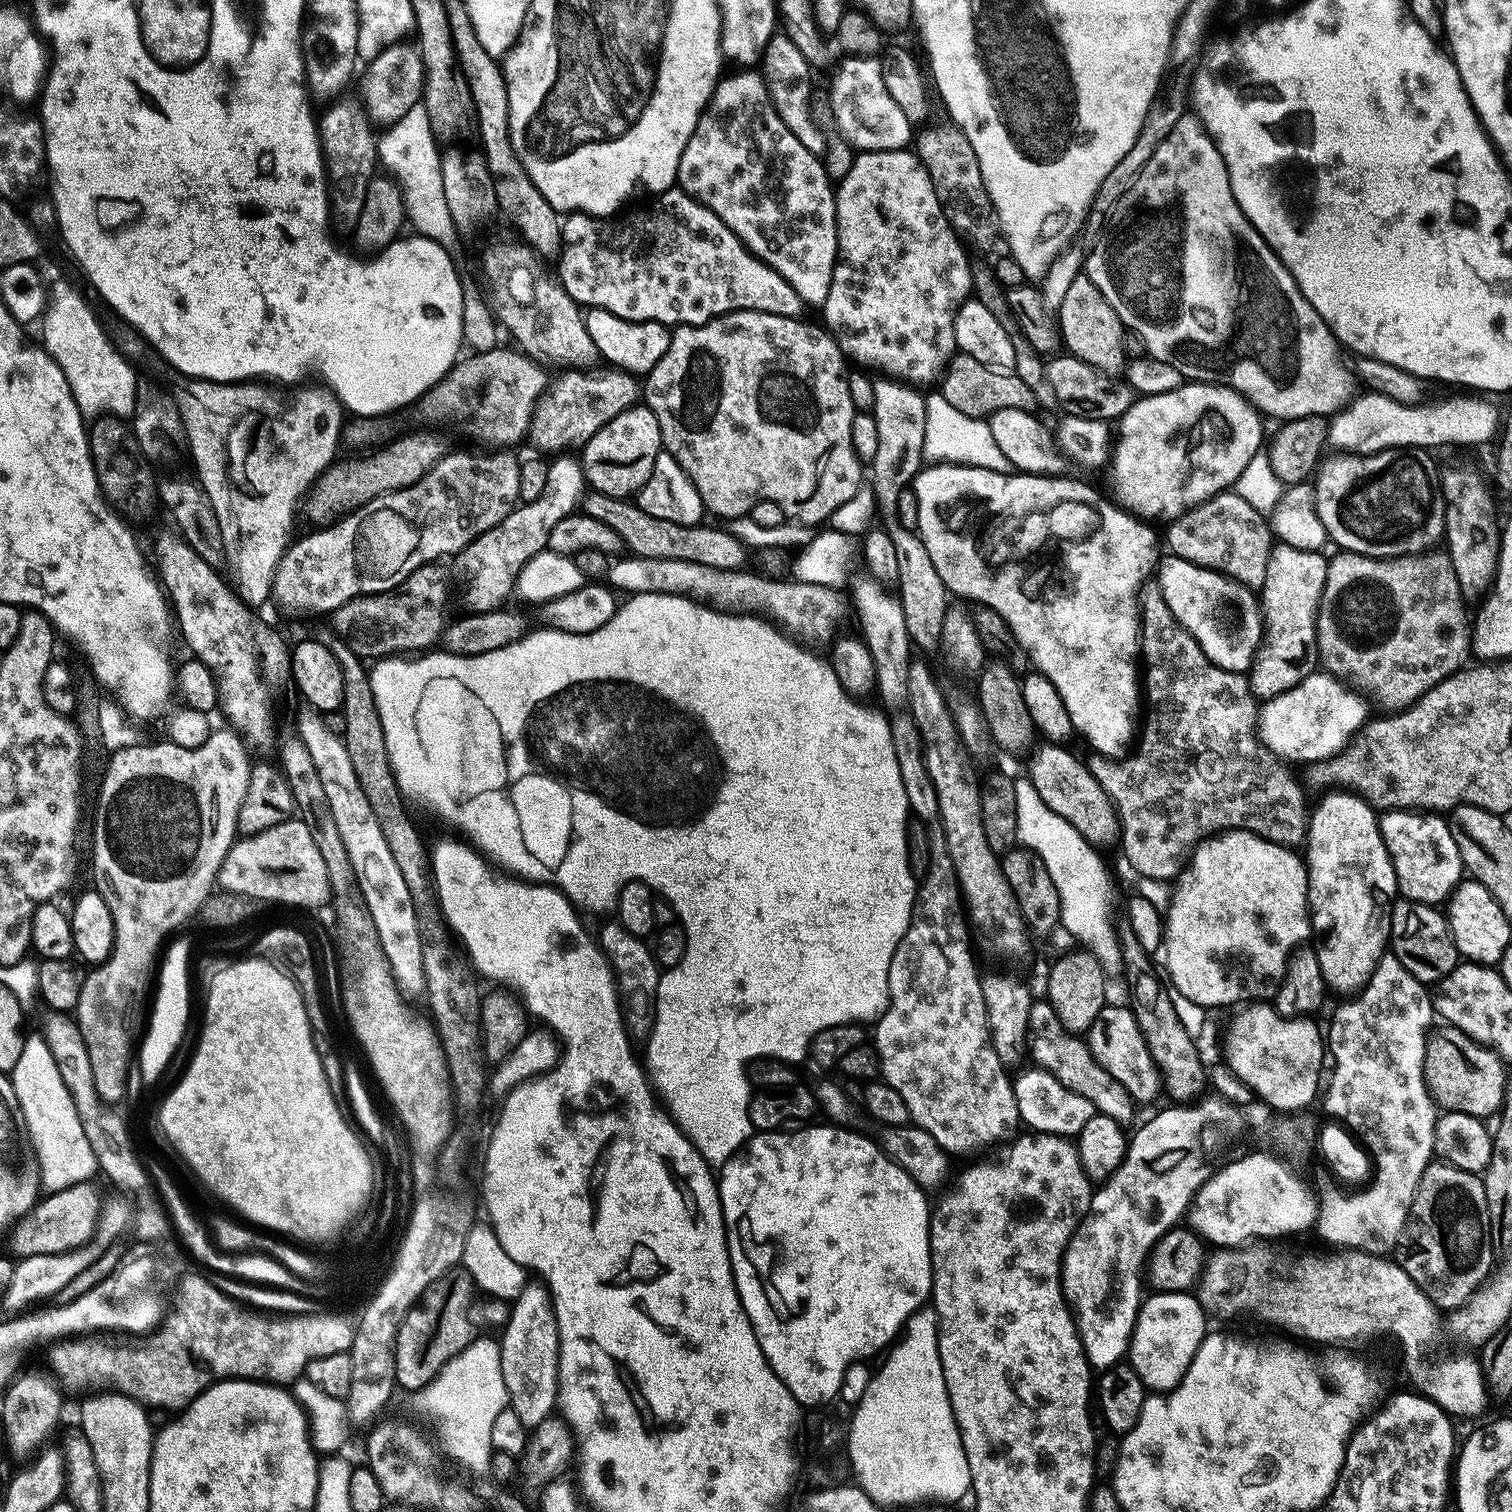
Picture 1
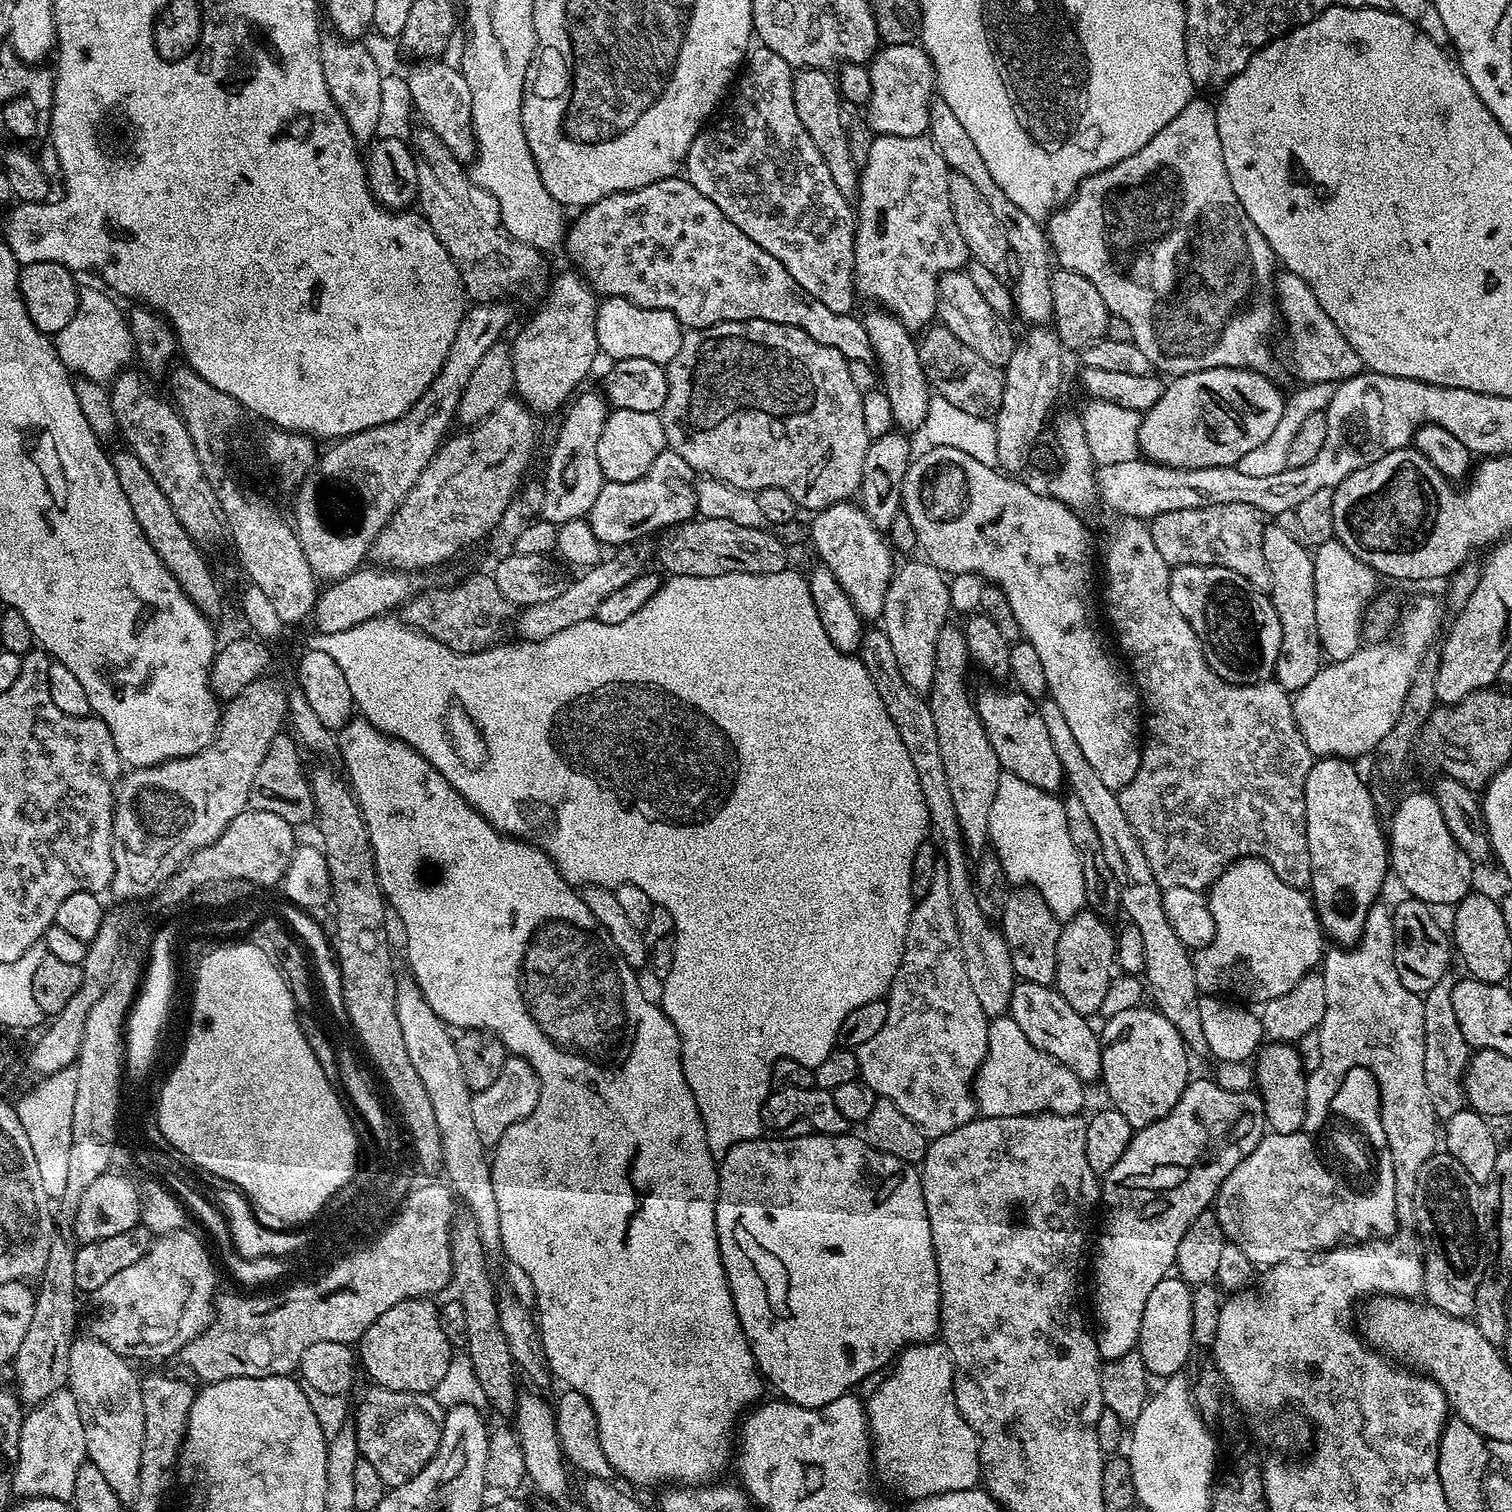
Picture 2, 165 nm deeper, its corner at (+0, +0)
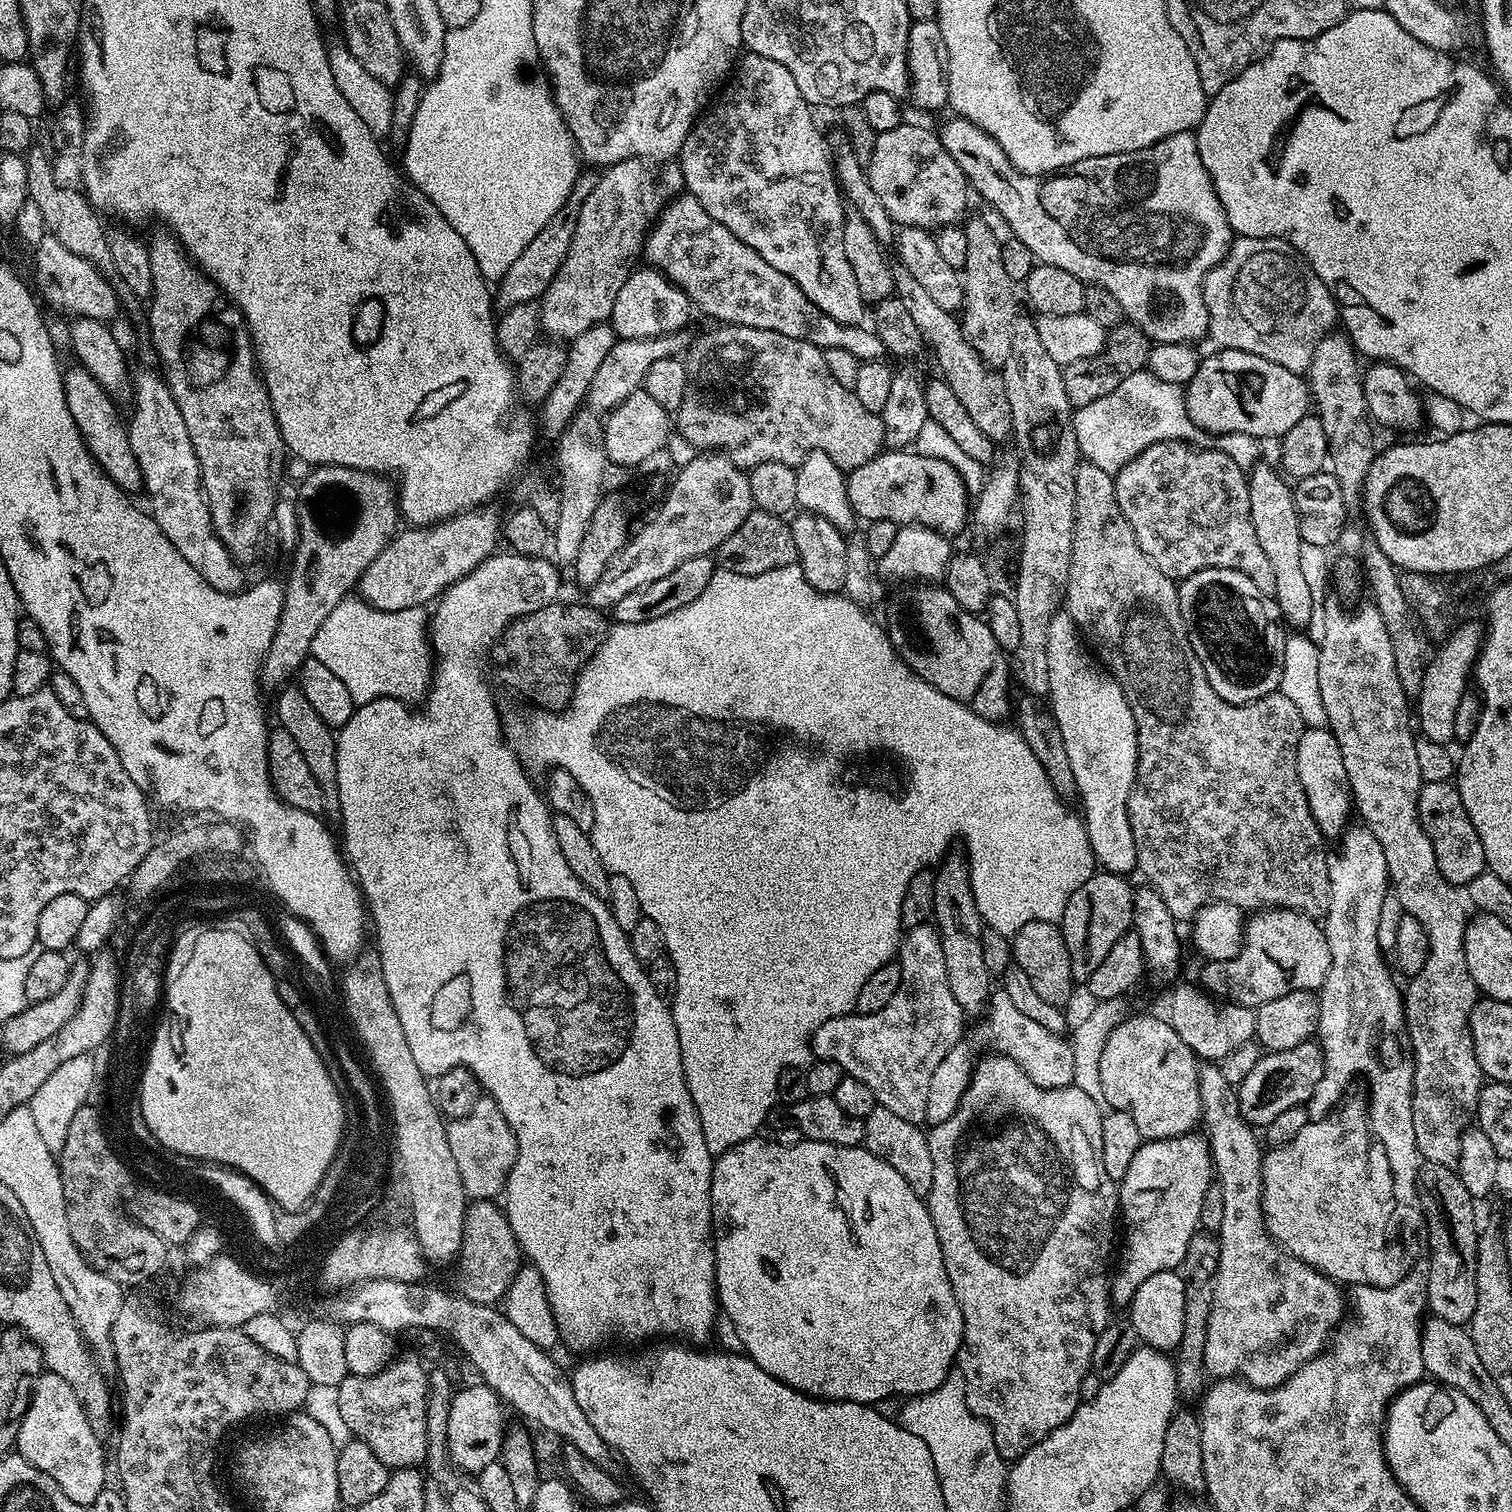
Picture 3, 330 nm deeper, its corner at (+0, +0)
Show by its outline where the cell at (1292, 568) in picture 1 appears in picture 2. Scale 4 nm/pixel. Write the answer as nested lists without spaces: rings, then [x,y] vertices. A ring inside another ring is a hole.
[[[1269,523],[1262,538],[1262,554],[1266,554],[1266,566],[1272,579],[1270,599],[1282,626],[1282,646],[1278,650],[1274,679],[1288,693],[1295,694],[1303,690],[1306,682],[1310,682],[1310,678],[1314,678],[1314,674],[1318,674],[1322,667],[1315,614],[1313,553],[1291,531],[1288,533],[1276,524],[1279,523]]]

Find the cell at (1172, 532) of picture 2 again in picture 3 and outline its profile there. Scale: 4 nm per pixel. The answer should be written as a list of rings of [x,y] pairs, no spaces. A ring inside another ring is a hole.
[[[1167,440],[1147,448],[1142,454],[1138,454],[1133,460],[1126,462],[1126,466],[1122,466],[1122,470],[1115,473],[1114,479],[1116,481],[1114,494],[1118,498],[1118,506],[1122,510],[1126,522],[1130,522],[1130,530],[1134,530],[1134,538],[1138,538],[1138,546],[1142,546],[1142,554],[1146,554],[1146,558],[1150,558],[1150,562],[1154,562],[1154,566],[1158,566],[1158,570],[1162,570],[1162,574],[1166,574],[1173,582],[1184,580],[1187,576],[1192,576],[1195,572],[1202,570],[1229,568],[1246,574],[1246,578],[1250,578],[1250,582],[1254,582],[1254,586],[1258,586],[1258,590],[1269,594],[1275,593],[1274,569],[1270,566],[1270,558],[1266,558],[1265,552],[1262,551],[1262,545],[1258,542],[1258,534],[1254,534],[1254,522],[1250,518],[1248,477],[1245,469],[1238,467],[1232,459],[1226,458],[1226,454],[1215,450],[1201,450],[1191,444],[1185,444],[1182,440]]]

